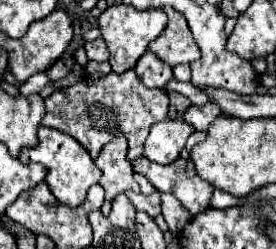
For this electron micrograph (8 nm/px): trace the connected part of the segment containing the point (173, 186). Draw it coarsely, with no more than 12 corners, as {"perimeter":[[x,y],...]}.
{"perimeter":[[140,157],[134,171],[172,193],[190,215],[210,207],[214,187],[182,157],[158,165]]}

